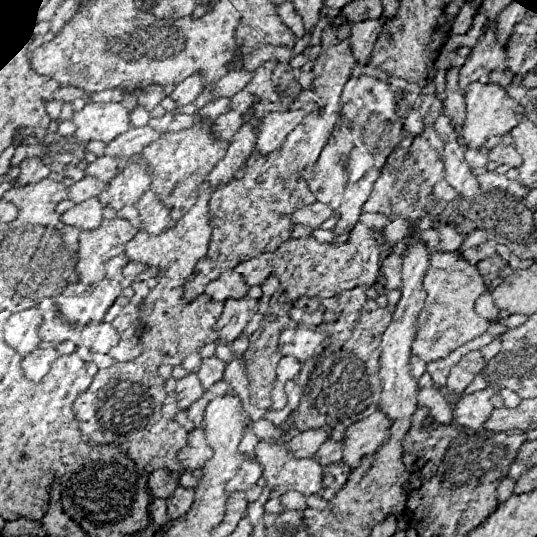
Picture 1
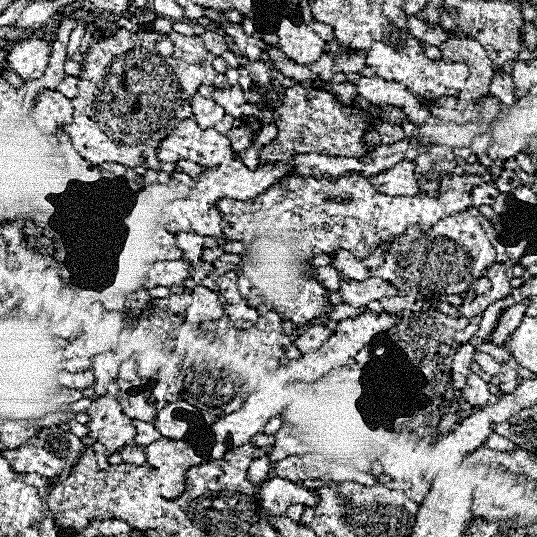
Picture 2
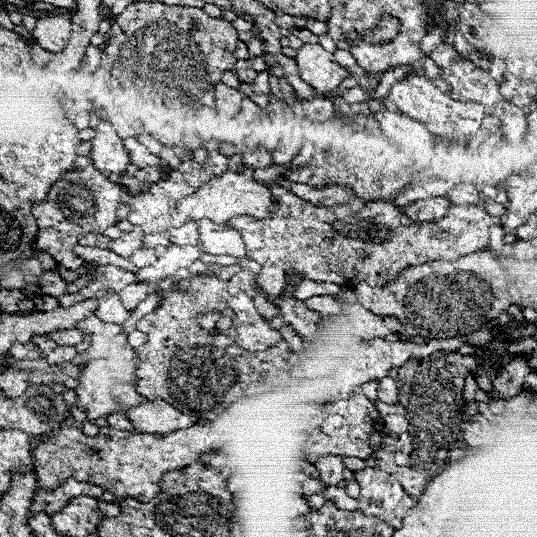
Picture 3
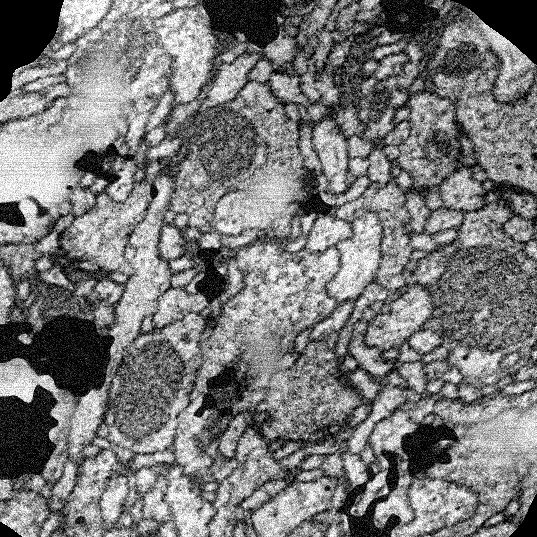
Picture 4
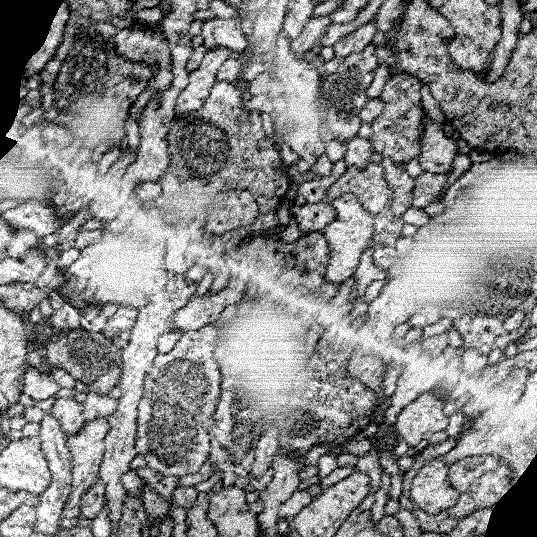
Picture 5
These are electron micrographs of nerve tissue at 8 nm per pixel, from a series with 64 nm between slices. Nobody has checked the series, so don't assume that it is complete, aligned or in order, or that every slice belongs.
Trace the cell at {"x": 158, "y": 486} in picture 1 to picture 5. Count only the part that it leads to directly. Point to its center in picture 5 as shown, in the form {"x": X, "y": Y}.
{"x": 341, "y": 98}

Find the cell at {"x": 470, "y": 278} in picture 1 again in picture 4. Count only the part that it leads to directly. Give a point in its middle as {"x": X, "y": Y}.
{"x": 93, "y": 242}

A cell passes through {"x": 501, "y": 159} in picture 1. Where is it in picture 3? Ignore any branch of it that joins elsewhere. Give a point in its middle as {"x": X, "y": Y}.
{"x": 516, "y": 409}

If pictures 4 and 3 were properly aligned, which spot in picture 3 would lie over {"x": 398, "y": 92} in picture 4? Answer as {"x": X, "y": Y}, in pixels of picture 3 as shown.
{"x": 60, "y": 265}

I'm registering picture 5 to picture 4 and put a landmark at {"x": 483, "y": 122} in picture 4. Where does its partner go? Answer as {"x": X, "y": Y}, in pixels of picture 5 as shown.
{"x": 453, "y": 88}

